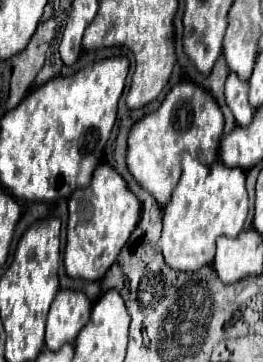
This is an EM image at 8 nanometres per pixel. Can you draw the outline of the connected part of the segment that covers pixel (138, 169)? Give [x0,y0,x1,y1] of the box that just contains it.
[128,82,224,208]

